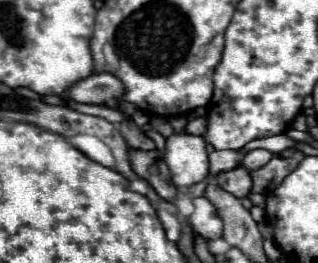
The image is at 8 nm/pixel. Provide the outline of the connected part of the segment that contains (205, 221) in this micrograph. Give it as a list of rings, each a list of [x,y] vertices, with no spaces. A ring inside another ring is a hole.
[[[192,213],[188,221],[192,229],[204,239],[222,237],[222,219],[218,219],[218,213]]]

